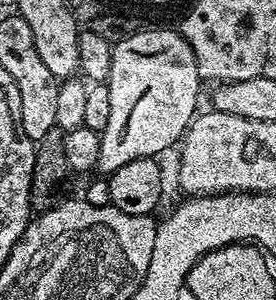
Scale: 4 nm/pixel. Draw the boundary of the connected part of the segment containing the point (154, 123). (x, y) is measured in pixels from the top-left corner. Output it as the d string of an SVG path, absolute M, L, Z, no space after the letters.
M149 28L146 30L138 30L135 34L131 34L131 38L123 38L117 44L113 45L113 61L111 62L111 74L107 81L109 93L111 94L111 115L107 121L107 126L102 130L101 145L99 146L99 162L96 171L101 174L112 174L115 170L119 170L119 166L127 166L127 162L135 162L136 160L148 160L150 158L160 157L160 152L165 152L169 147L176 145L178 141L185 135L185 129L193 122L197 108L197 95L201 92L203 81L199 70L197 69L197 59L191 50L191 46L187 43L180 31L169 28Z

